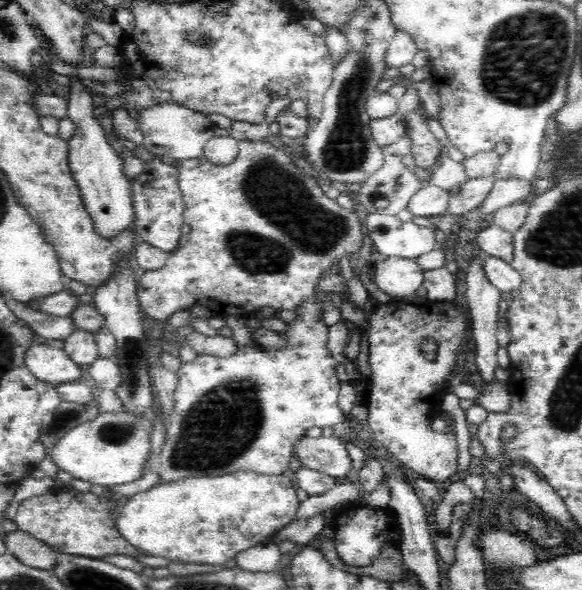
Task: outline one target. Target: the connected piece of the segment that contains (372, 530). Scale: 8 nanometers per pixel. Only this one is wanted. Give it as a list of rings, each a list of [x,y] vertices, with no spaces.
[[[348,501],[341,508],[333,512],[334,530],[336,530],[336,554],[338,558],[356,568],[372,566],[372,562],[380,556],[382,548],[386,544],[400,548],[400,540],[403,540],[402,523],[396,520],[392,514],[392,508],[379,508],[364,505],[363,502]]]

